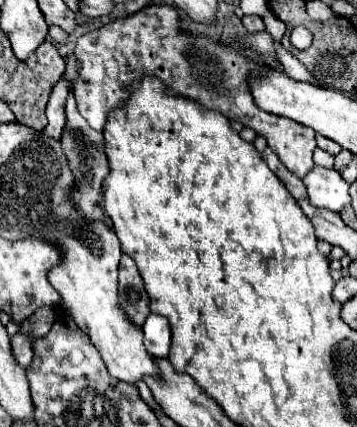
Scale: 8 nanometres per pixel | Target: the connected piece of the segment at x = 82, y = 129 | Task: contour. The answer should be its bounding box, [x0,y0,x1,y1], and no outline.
[61,94,107,220]

